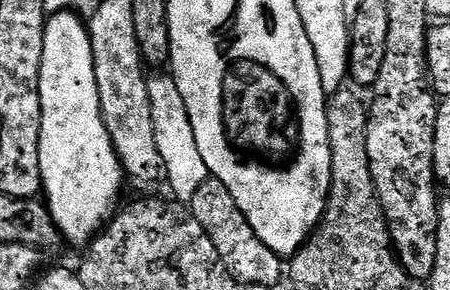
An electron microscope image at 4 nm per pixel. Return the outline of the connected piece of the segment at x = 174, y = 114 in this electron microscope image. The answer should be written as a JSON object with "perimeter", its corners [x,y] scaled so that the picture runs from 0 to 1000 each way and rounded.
{"perimeter":[[[338,259],[329,272],[331,352],[340,366],[340,428],[349,462],[349,510],[358,517],[358,545],[371,576],[369,631],[380,631],[389,659],[387,686],[398,697],[422,697],[429,669],[447,645],[447,628],[464,614],[456,545],[447,545],[447,517],[438,517],[438,476],[429,476],[429,421],[420,421],[420,379],[411,379],[411,338],[402,338],[402,310],[393,310],[389,266]]]}

